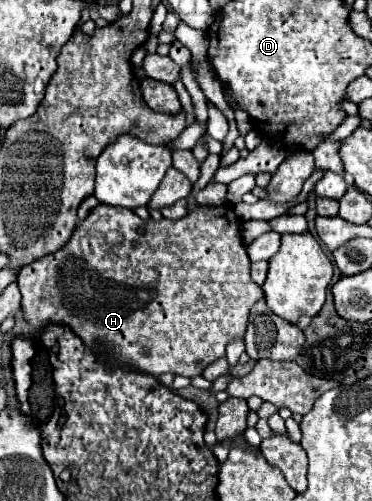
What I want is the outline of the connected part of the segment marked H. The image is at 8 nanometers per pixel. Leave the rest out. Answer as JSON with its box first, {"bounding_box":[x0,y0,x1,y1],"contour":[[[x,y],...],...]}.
{"bounding_box":[17,203,263,377],"contour":[[[223,203],[217,207],[209,207],[209,205],[197,205],[187,217],[179,219],[179,221],[169,221],[169,219],[161,219],[161,221],[143,221],[141,217],[137,217],[133,211],[129,209],[115,209],[109,205],[97,205],[89,217],[85,221],[81,221],[71,237],[71,241],[55,251],[49,253],[45,257],[41,257],[39,261],[33,261],[31,265],[25,265],[17,277],[17,287],[23,295],[21,301],[21,309],[25,311],[25,319],[29,321],[29,325],[35,331],[41,331],[41,327],[47,321],[57,321],[63,325],[69,325],[81,339],[83,343],[87,343],[87,347],[103,347],[101,357],[105,357],[107,361],[117,361],[117,363],[125,363],[131,365],[143,373],[151,373],[151,375],[163,375],[163,373],[177,373],[177,375],[185,375],[185,377],[197,377],[203,373],[203,369],[213,363],[215,359],[225,355],[225,347],[231,339],[241,337],[245,333],[247,327],[247,313],[251,309],[251,305],[263,297],[263,289],[251,281],[249,275],[249,257],[247,251],[243,247],[243,239],[241,239],[241,219],[235,213],[233,203]]]}

